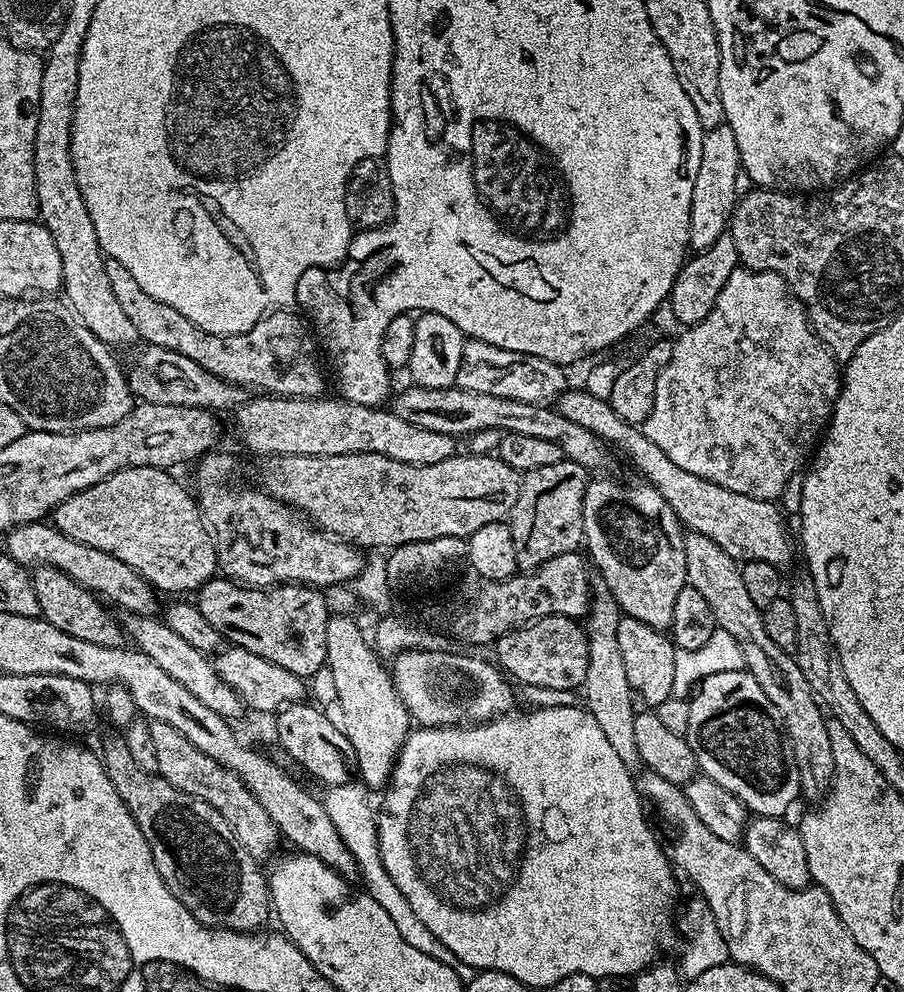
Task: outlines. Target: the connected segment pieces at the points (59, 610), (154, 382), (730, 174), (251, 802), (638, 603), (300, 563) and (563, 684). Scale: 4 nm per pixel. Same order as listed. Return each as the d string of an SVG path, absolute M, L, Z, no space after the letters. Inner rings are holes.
M36 566L30 572L34 594L38 594L40 616L50 622L50 626L58 626L66 634L74 634L74 638L82 638L82 642L94 642L98 646L121 647L122 628L97 596L88 588L83 588L74 578L70 578L57 568ZM104 608L105 609L104 609ZM121 636L121 640L120 640Z
M140 346L135 349L136 361L132 364L132 372L127 373L128 389L137 401L158 406L190 406L206 408L217 414L227 410L235 410L240 404L250 399L249 389L219 380L208 370L202 370L198 362L186 358L186 354L178 354L174 350L166 350L166 346Z
M727 122L707 129L702 138L702 163L694 181L694 198L690 202L690 248L693 253L706 250L729 231L732 212L738 203L734 185L742 170L738 141Z
M155 722L151 725L151 730L154 751L158 753L159 776L166 778L170 786L178 786L178 790L214 806L214 810L218 810L218 814L226 818L230 830L234 830L234 838L238 838L238 842L251 856L263 858L270 855L275 850L276 843L281 843L280 831L276 829L270 814L262 810L262 802L258 802L258 798L254 798L254 794L246 790L244 783L230 770L226 770L226 766L202 754L202 750L198 750L194 742L178 734L174 726L166 722Z
M616 478L589 479L584 492L584 544L590 560L592 555L591 563L604 568L597 568L598 575L606 582L610 594L614 594L621 613L638 618L638 622L646 622L651 628L668 630L674 618L674 602L688 584L684 532L680 519L658 490L647 482L639 483L619 484Z
M213 450L207 456L200 457L196 468L196 488L194 495L200 505L204 523L208 525L212 539L216 541L216 566L225 577L237 584L249 588L265 590L281 584L298 584L321 590L329 590L335 584L355 581L362 570L366 556L361 549L351 542L329 538L319 528L313 526L295 508L275 500L273 496L259 487L247 488L244 484L232 482L236 464L221 450Z
M547 616L498 637L494 642L494 660L517 685L576 690L586 678L588 639L573 617Z

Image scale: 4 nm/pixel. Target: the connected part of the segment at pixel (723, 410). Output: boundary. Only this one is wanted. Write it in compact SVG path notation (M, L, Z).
M743 266L734 269L726 286L722 286L722 294L718 294L710 314L706 314L701 324L685 327L681 332L684 333L681 334L680 341L677 339L672 345L670 362L658 378L658 386L654 390L654 410L650 410L650 418L646 418L642 426L646 438L654 442L671 462L691 474L718 483L737 494L746 494L749 498L775 501L776 496L782 495L784 487L791 482L792 475L801 471L800 463L804 459L805 463L813 455L827 429L828 421L832 418L832 408L836 405L842 387L841 365L813 330L804 303L792 293L788 283L773 272L754 272Z

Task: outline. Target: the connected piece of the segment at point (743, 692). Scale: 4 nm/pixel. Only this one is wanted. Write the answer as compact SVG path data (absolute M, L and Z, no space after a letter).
M726 670L726 674L710 674L701 680L688 700L690 706L690 726L686 739L696 759L696 767L709 776L718 786L734 794L743 802L749 813L756 816L785 815L784 811L801 795L798 766L794 762L794 750L784 732L784 722L780 712L766 698L762 686L754 682L747 670Z

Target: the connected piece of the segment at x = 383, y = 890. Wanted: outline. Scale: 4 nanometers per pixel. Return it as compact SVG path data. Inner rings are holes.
M363 783L339 784L328 788L325 793L323 793L322 799L326 814L330 816L330 822L334 824L334 830L338 830L342 842L346 842L356 863L359 879L364 879L363 887L374 898L374 902L378 902L378 906L382 906L382 910L386 910L386 914L390 914L390 919L398 929L398 934L402 934L402 938L406 942L410 942L410 946L422 950L422 954L430 954L430 958L438 958L438 962L452 964L454 960L452 952L446 946L442 946L442 942L438 942L438 938L434 938L434 934L430 934L430 930L426 930L426 926L422 926L422 918L418 918L418 914L414 914L414 910L410 908L410 902L406 902L402 890L398 890L398 886L394 886L390 874L386 874L386 866L382 866L378 820L374 812L372 816L372 808L368 805L369 793Z

